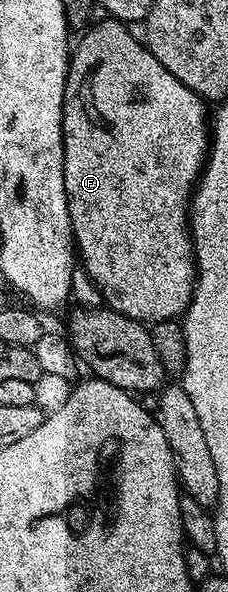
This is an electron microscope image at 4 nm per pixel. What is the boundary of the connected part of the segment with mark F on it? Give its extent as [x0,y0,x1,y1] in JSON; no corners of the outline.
[62,16,211,324]

